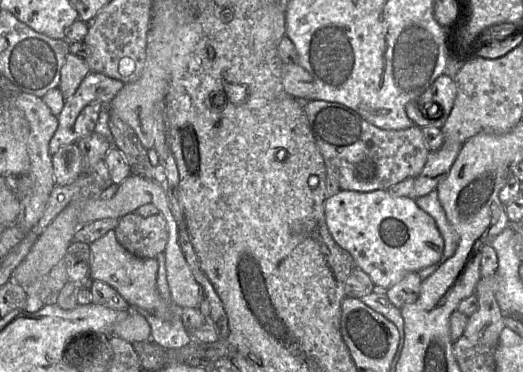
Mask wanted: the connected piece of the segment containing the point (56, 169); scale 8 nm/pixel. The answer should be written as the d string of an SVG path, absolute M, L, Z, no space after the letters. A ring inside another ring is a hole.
M76 143L62 146L51 159L54 182L57 186L73 183L83 172L83 156Z

